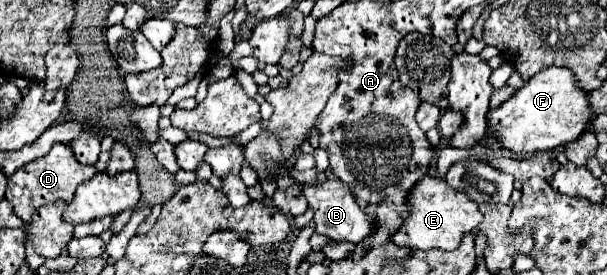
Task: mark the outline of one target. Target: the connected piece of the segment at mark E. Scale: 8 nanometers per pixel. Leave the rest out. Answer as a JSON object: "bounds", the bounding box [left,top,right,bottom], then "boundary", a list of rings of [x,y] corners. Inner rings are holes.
{"bounds":[390,174,482,250],"boundary":[[[430,174],[422,176],[412,186],[406,198],[406,206],[408,206],[408,216],[402,220],[402,226],[390,236],[390,240],[396,246],[420,248],[420,250],[430,250],[430,248],[454,250],[460,244],[462,236],[466,232],[476,230],[476,226],[482,222],[482,214],[474,200],[470,200],[464,192],[450,188],[446,180],[434,178]]]}

